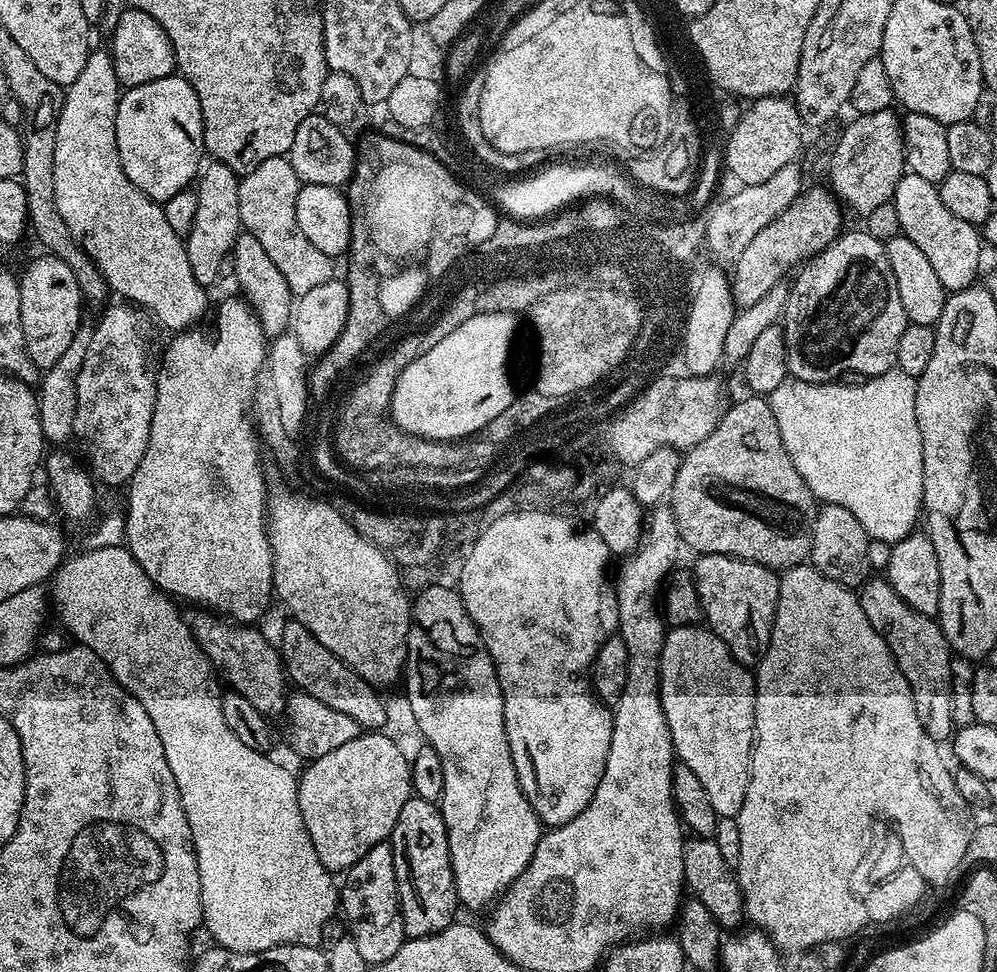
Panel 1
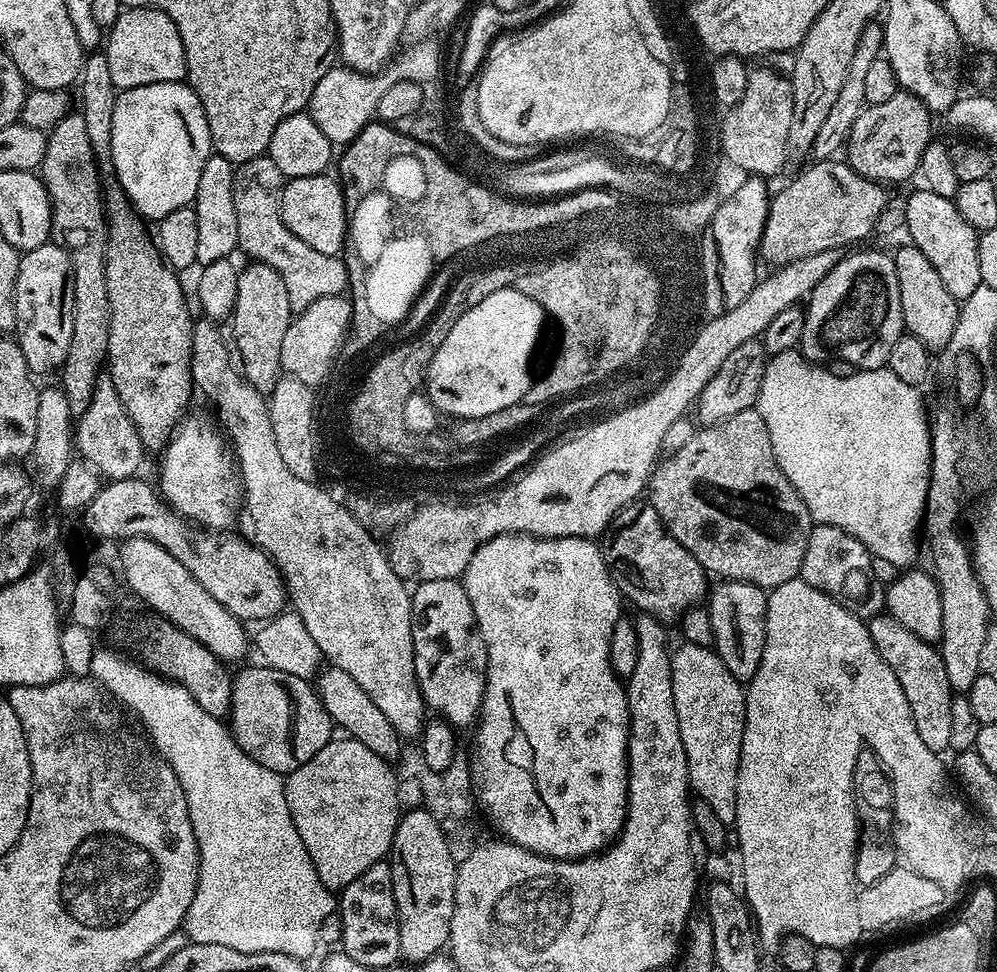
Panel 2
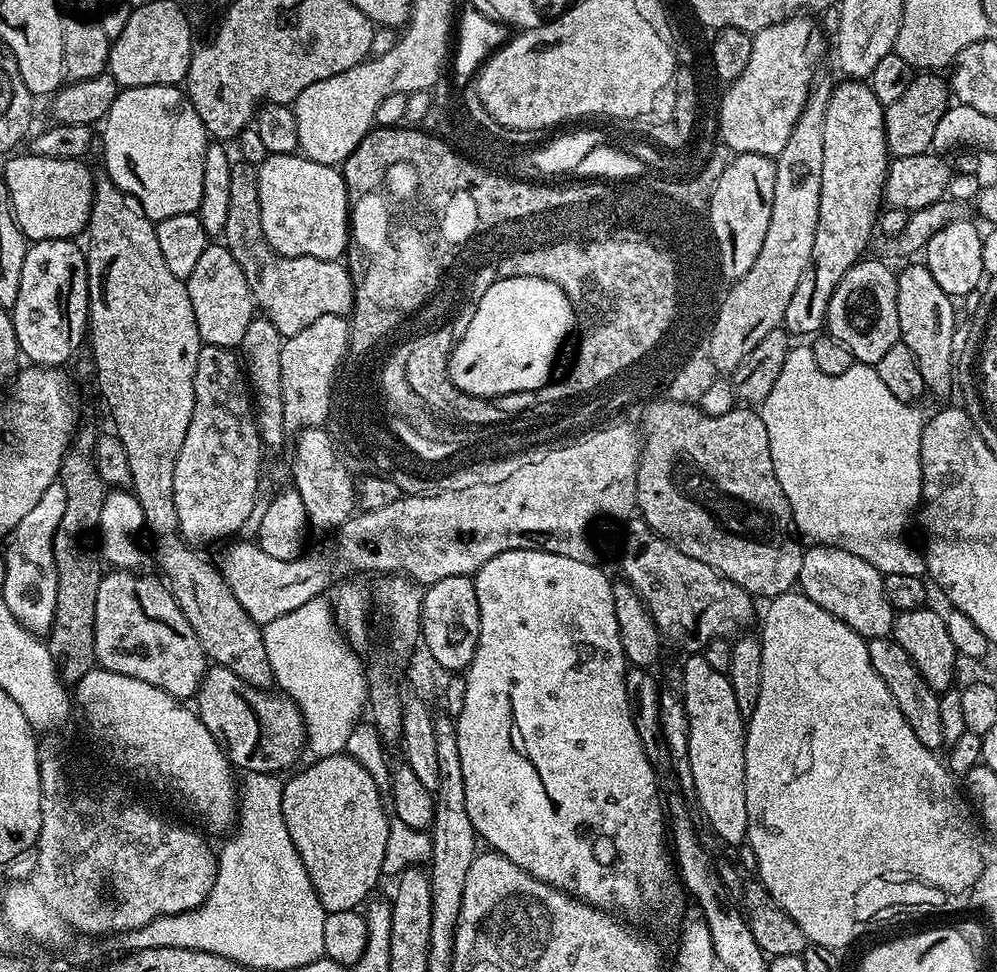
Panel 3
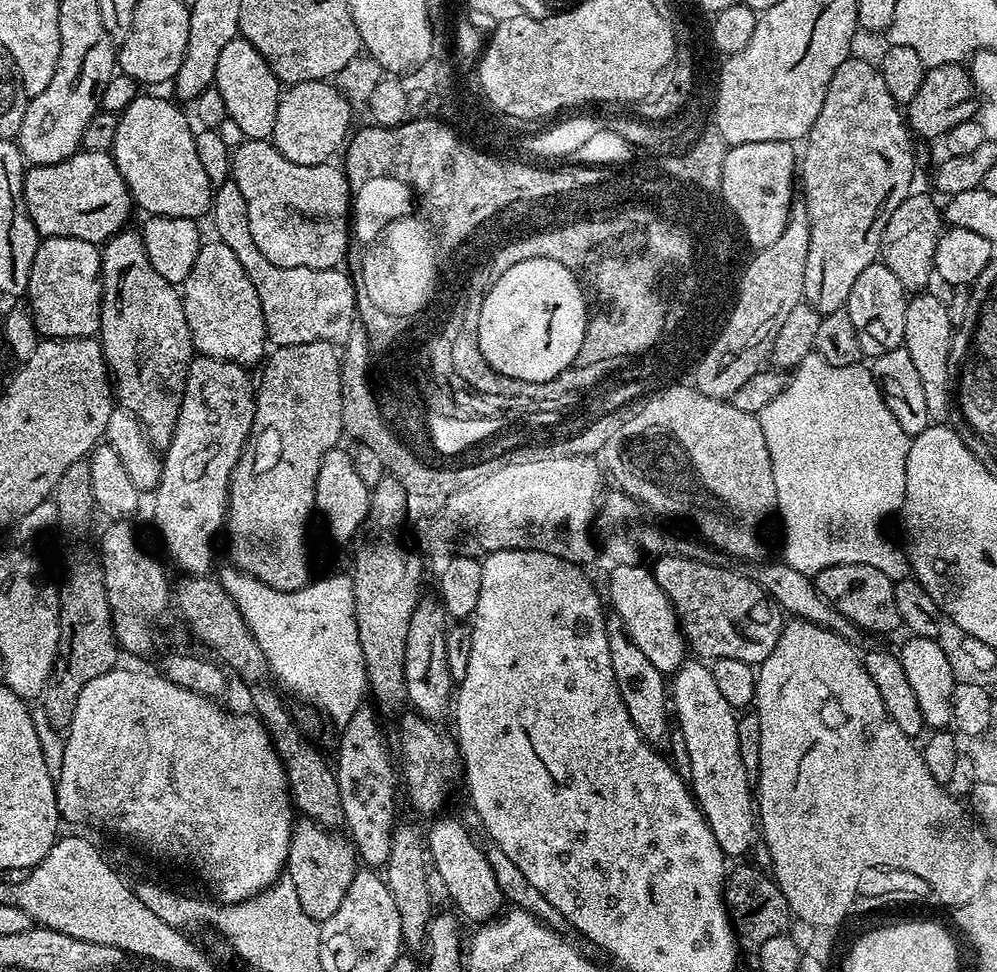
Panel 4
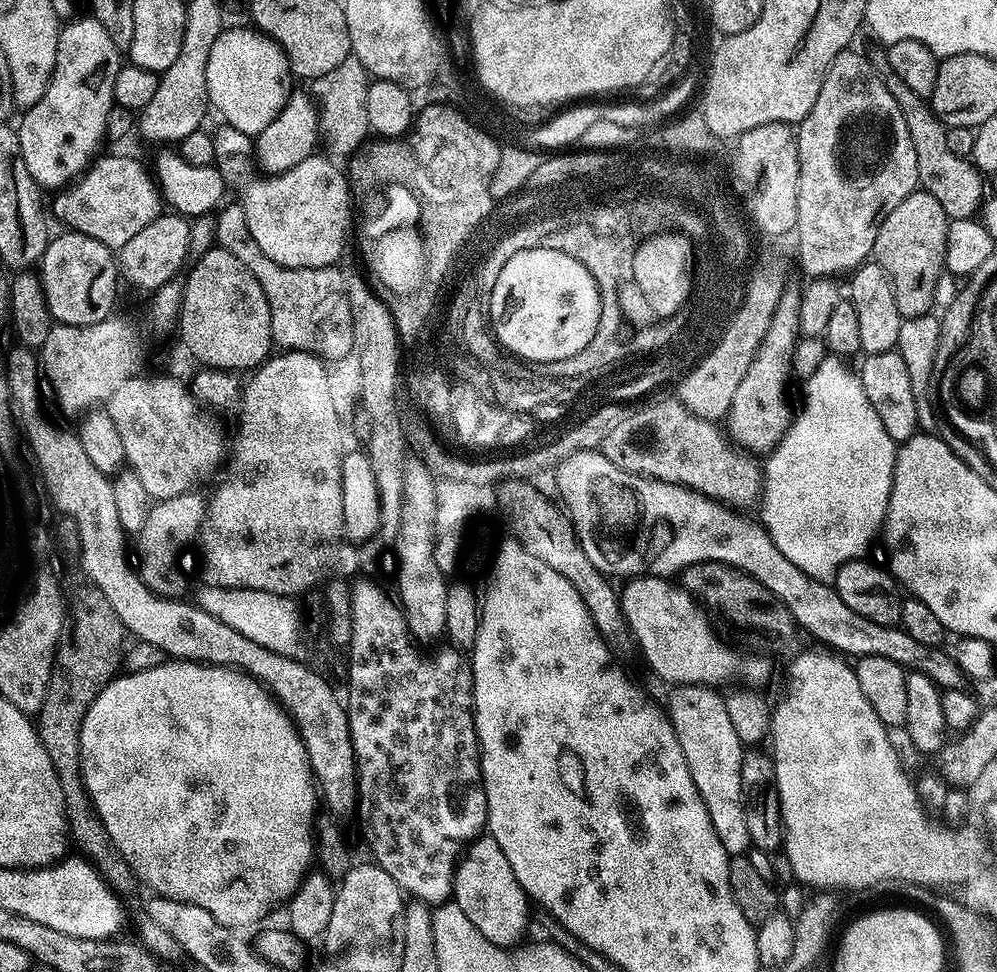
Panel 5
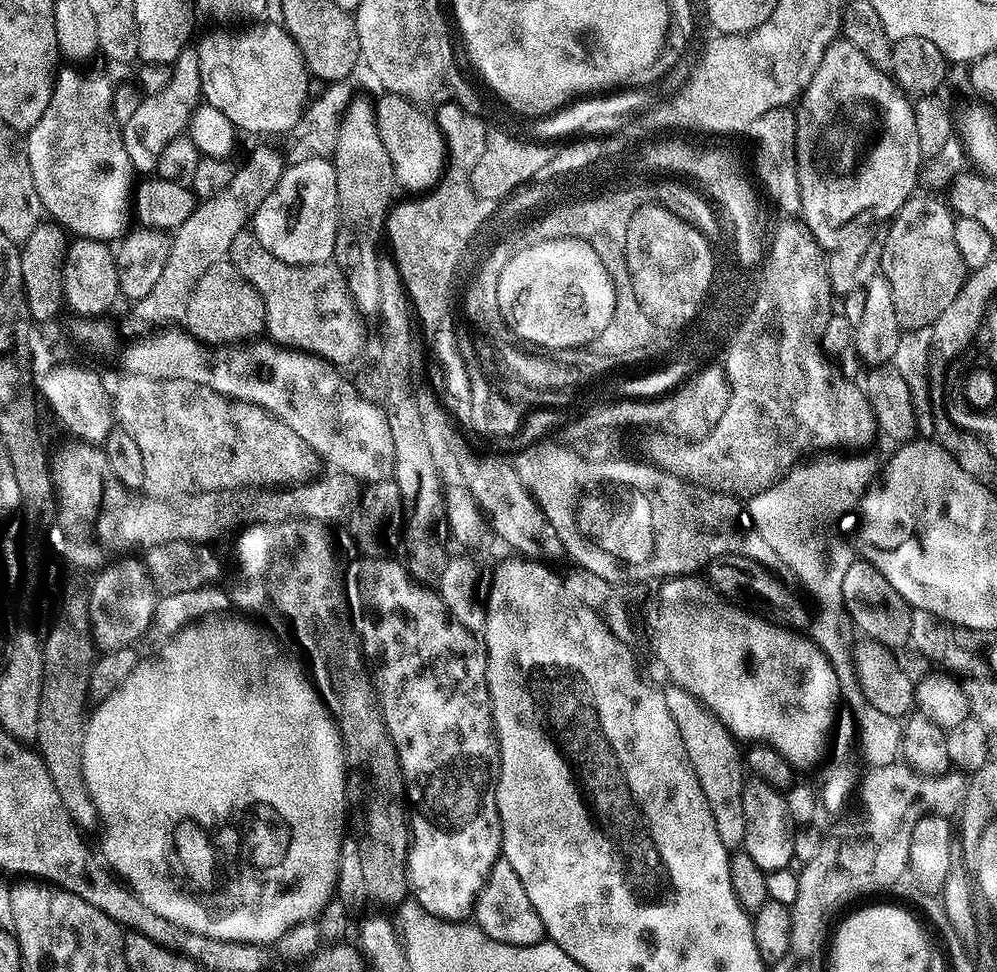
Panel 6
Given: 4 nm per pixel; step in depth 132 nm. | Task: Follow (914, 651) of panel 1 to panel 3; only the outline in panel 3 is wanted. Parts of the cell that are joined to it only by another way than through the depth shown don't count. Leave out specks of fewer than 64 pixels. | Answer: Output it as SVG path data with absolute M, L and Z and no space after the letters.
M891 636L869 640L868 653L870 666L874 666L874 670L878 670L878 678L886 682L886 690L894 694L894 702L898 702L898 710L902 710L902 718L910 722L910 730L914 730L918 742L922 742L922 746L932 752L939 753L945 747L939 710L941 693L934 691L926 682L926 678L918 674L918 666L914 666L910 654L906 654L906 650L902 650L902 646L898 646L898 642Z

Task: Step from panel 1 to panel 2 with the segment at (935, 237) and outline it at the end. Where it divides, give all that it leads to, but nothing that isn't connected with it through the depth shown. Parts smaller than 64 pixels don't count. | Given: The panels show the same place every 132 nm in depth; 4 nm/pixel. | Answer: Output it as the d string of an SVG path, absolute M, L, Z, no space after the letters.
M921 187L920 192L912 192L908 201L902 204L906 214L906 226L910 226L911 244L930 261L930 266L938 270L938 278L942 278L946 290L954 294L958 302L970 298L978 289L981 271L978 270L979 235L976 229L958 214L958 206L953 198L942 198L942 194L934 194L929 188Z

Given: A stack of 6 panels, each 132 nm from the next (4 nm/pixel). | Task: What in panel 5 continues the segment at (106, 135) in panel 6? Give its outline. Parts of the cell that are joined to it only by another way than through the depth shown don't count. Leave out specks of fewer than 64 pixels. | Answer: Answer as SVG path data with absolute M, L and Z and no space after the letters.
M77 18L65 23L58 38L58 54L54 62L52 80L46 86L46 94L34 102L23 113L18 123L22 158L26 162L26 170L36 179L41 189L56 190L61 187L60 180L75 181L84 175L86 169L97 159L101 151L100 143L106 140L106 118L113 106L114 78L118 78L118 70L122 67L121 49L114 46L114 38L106 34L102 22L91 18Z

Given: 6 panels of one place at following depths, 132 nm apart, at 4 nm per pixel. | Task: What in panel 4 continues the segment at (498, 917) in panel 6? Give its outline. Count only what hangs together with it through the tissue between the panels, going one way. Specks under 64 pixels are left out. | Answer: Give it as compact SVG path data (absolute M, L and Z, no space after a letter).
M437 819L429 832L426 832L426 852L430 857L431 867L436 868L436 872L440 875L440 880L444 883L444 888L448 891L450 899L456 903L456 908L468 920L480 920L476 922L487 922L495 920L501 915L502 909L505 907L506 901L502 890L498 888L498 881L494 878L494 870L490 870L490 862L486 858L484 848L476 845L476 840L471 831L465 828L459 819L456 820L440 820Z

